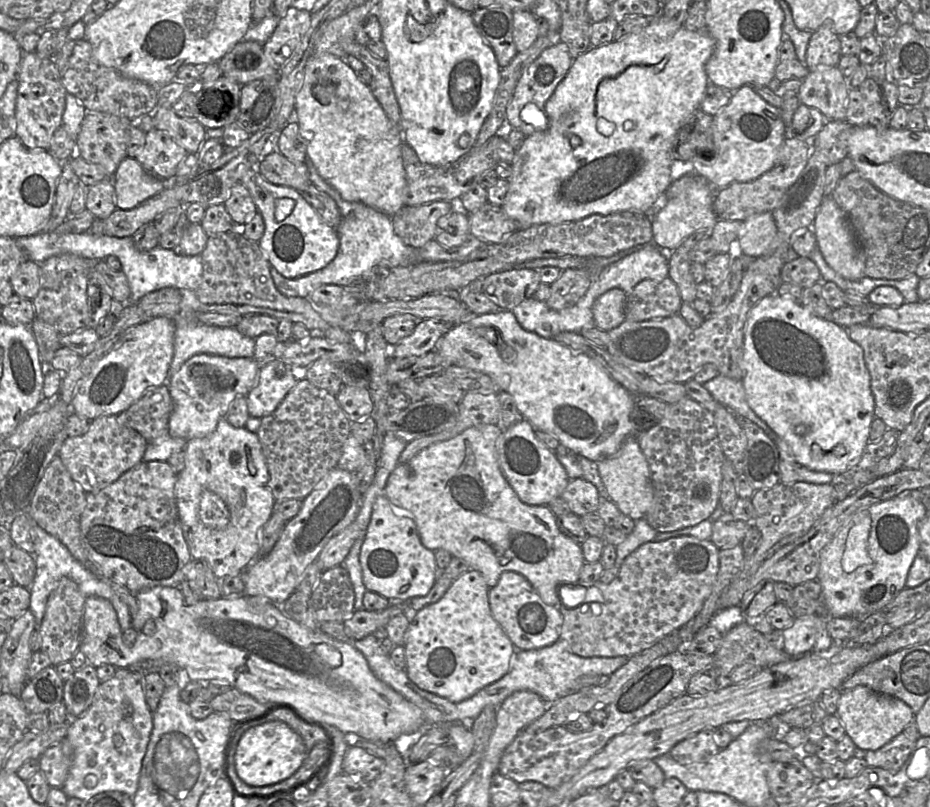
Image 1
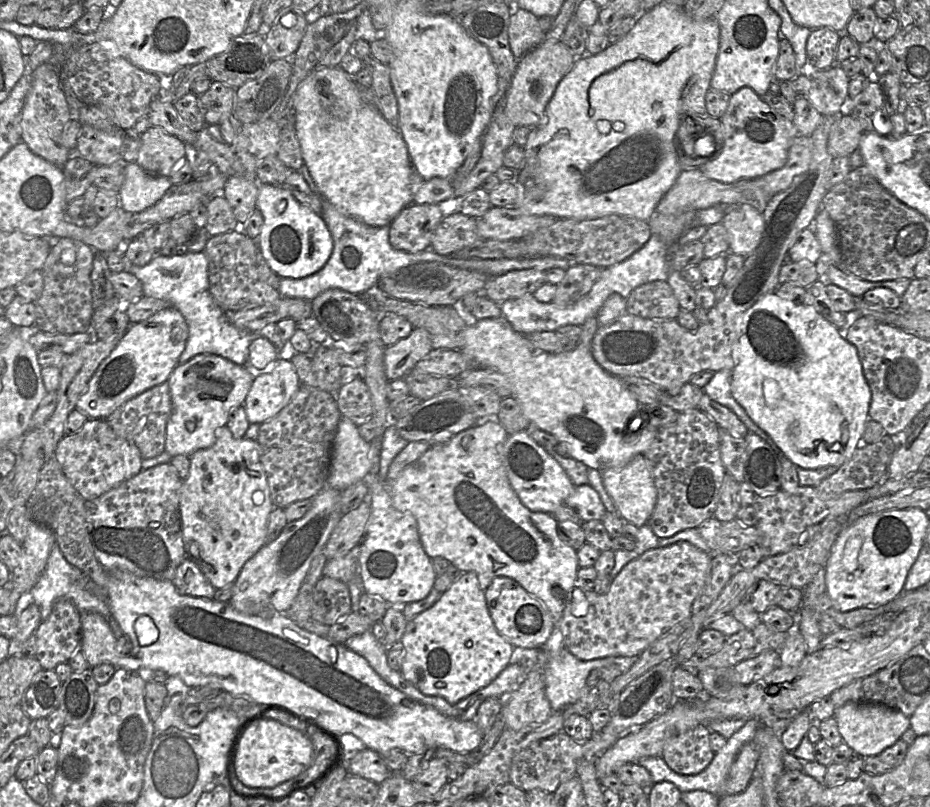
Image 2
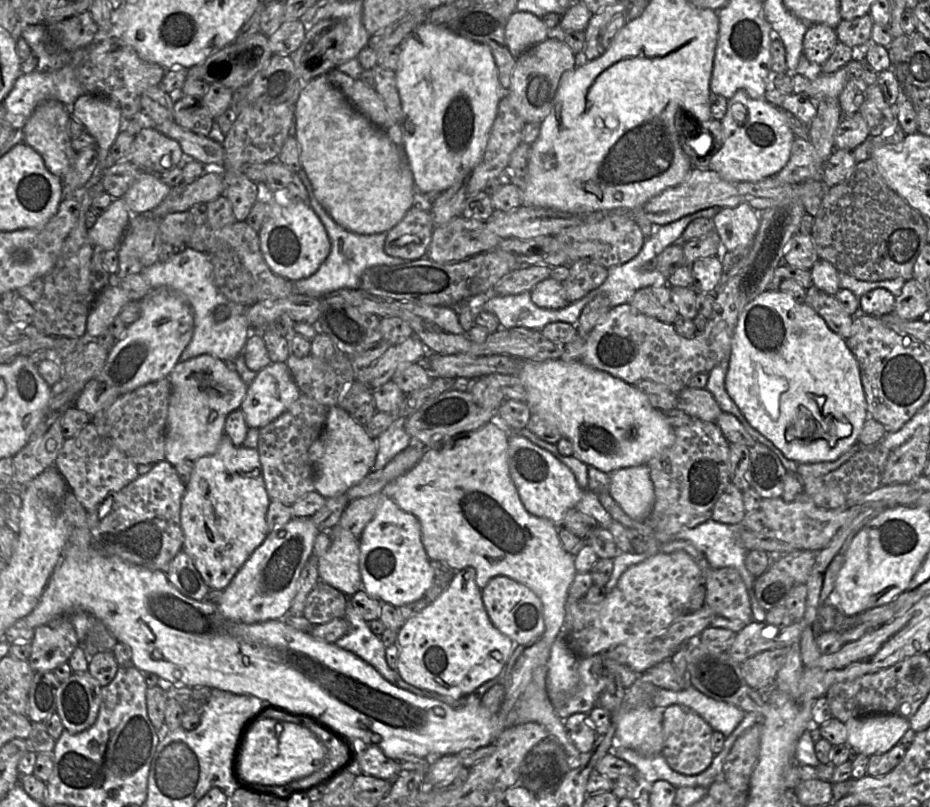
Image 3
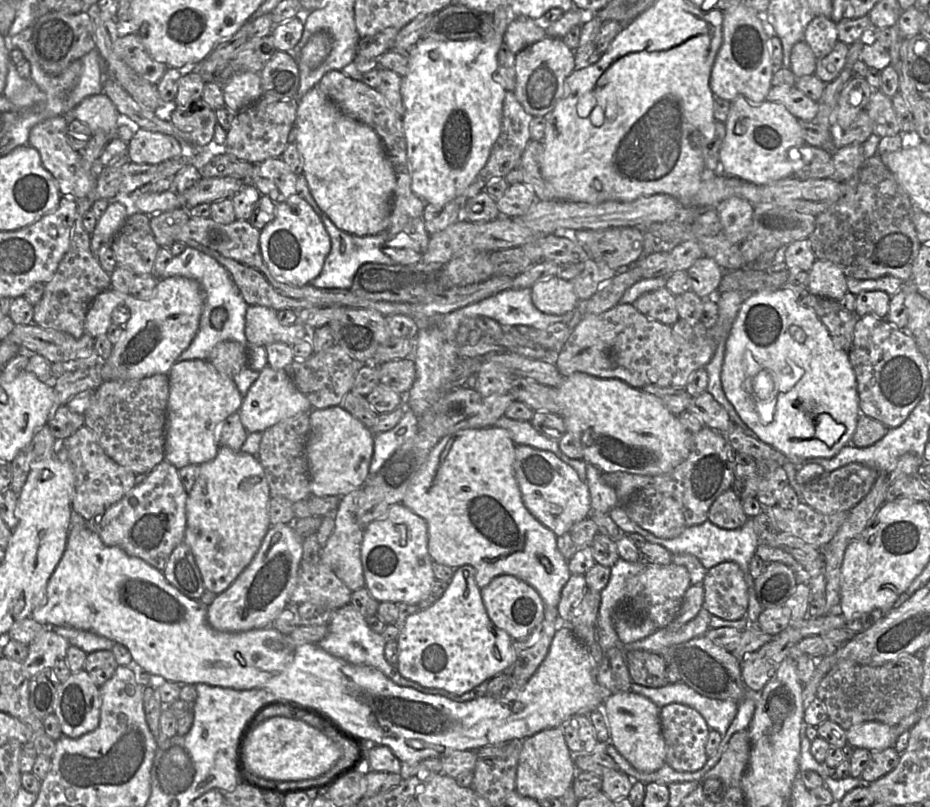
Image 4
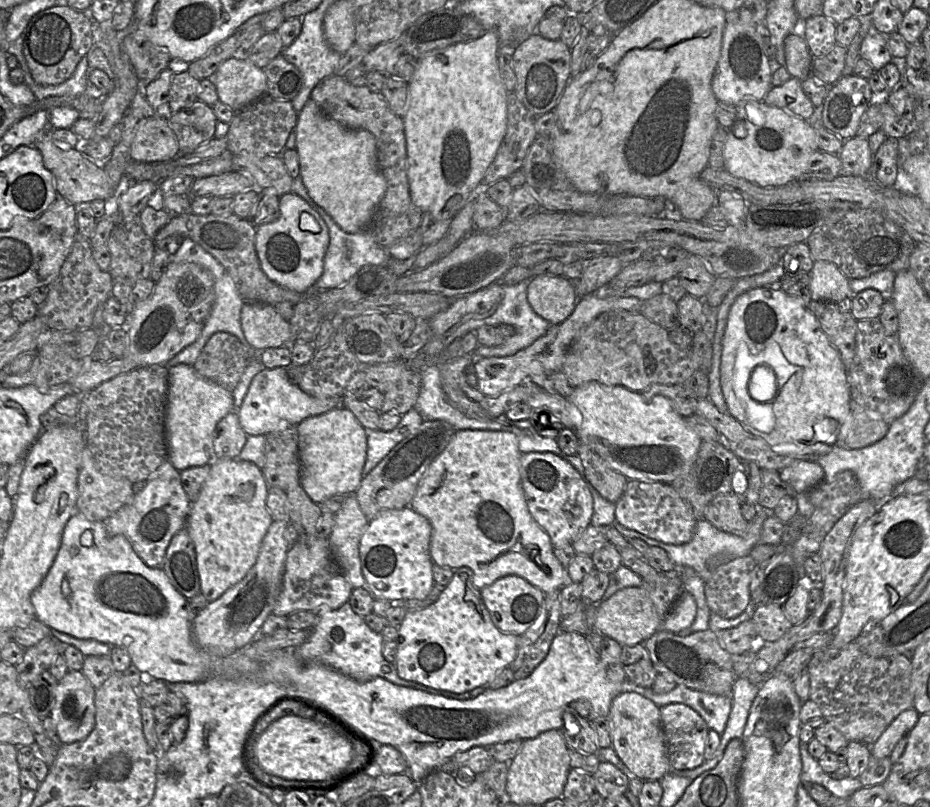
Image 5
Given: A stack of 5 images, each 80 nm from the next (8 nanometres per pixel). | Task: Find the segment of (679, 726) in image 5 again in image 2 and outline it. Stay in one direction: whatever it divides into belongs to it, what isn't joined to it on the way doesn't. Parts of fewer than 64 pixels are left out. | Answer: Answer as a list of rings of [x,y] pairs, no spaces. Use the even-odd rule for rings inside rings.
[[[700,724],[669,739],[663,747],[662,758],[679,774],[695,775],[702,772],[715,756],[710,743],[711,733],[706,724]]]

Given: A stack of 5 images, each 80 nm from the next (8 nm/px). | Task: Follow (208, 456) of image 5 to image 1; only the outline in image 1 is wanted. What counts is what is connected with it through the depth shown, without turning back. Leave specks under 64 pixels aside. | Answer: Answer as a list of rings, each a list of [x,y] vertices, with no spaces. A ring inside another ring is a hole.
[[[197,354],[189,358],[167,380],[173,401],[168,423],[169,435],[188,441],[212,434],[219,420],[226,417],[230,403],[237,396],[246,396],[255,386],[261,365],[254,358],[228,358],[211,354]]]

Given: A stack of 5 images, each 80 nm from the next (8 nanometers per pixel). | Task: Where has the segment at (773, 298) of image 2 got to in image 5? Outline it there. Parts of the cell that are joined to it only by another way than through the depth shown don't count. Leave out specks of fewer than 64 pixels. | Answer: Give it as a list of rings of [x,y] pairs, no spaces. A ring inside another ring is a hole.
[[[778,286],[750,289],[731,305],[722,340],[720,384],[728,414],[778,453],[821,456],[835,446],[864,448],[882,439],[889,429],[887,422],[873,417],[851,399],[847,369],[838,350],[830,343],[815,315]],[[757,366],[768,366],[776,375],[777,391],[770,402],[757,402],[750,396],[749,381]]]

